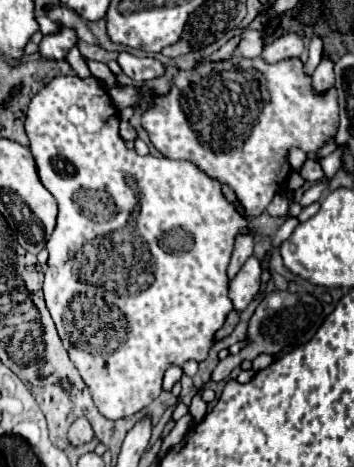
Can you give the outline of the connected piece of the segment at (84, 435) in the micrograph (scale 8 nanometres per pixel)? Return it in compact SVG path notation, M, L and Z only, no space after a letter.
M76 418L74 424L72 424L70 430L68 430L68 440L70 440L70 444L82 446L82 444L90 442L92 438L94 438L94 432L92 432L90 422L88 422L86 418Z

